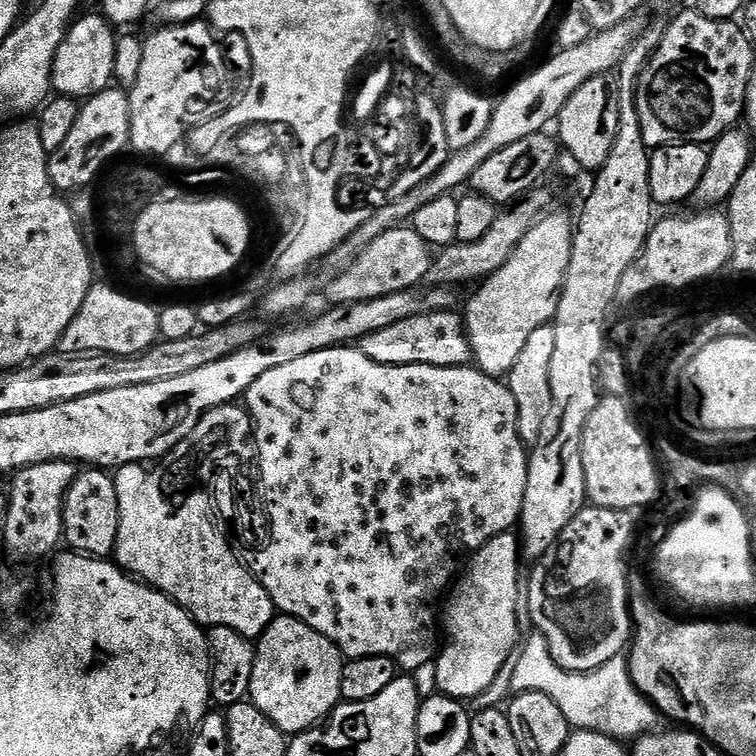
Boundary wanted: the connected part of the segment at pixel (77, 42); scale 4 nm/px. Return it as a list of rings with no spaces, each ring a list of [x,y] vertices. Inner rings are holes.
[[[103,15],[82,16],[65,32],[62,46],[58,46],[56,61],[52,63],[52,92],[73,98],[97,96],[114,80],[117,29]]]

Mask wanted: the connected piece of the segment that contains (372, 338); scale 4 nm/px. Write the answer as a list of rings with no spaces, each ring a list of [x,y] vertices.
[[[456,310],[427,312],[402,322],[394,322],[394,326],[386,326],[386,330],[363,336],[358,347],[362,354],[366,354],[366,358],[374,358],[374,362],[390,366],[421,364],[439,368],[463,368],[472,360],[468,333],[464,330],[461,313]]]

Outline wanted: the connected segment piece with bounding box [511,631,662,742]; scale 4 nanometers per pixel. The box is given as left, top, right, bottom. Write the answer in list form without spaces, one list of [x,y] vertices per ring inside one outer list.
[[[535,631],[531,637],[523,641],[511,668],[511,691],[513,693],[541,692],[546,694],[546,698],[554,698],[558,710],[562,710],[562,714],[566,714],[566,722],[569,726],[581,732],[597,732],[603,736],[610,736],[613,740],[632,742],[653,731],[659,725],[656,723],[662,720],[661,713],[656,711],[652,701],[647,696],[642,696],[636,688],[632,676],[628,673],[627,659],[623,655],[610,658],[610,662],[598,666],[593,672],[571,672],[562,666],[558,666],[558,662],[554,662],[546,638],[540,632]]]

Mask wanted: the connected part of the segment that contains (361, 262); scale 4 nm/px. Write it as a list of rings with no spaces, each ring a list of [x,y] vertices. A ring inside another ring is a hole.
[[[397,226],[386,230],[378,234],[374,242],[370,242],[355,253],[351,257],[352,261],[329,282],[329,301],[332,304],[366,302],[423,285],[428,279],[433,255],[433,249],[425,240],[418,238],[418,234],[411,226]]]

